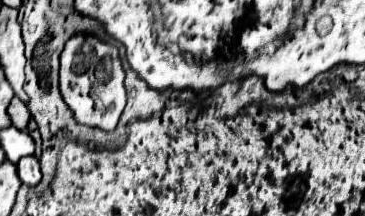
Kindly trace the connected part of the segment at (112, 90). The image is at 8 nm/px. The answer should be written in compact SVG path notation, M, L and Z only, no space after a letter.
M77 32L67 40L61 52L61 94L65 104L73 110L75 120L85 126L97 126L101 130L115 130L119 116L125 108L125 70L119 52L113 44L105 44L95 34Z

